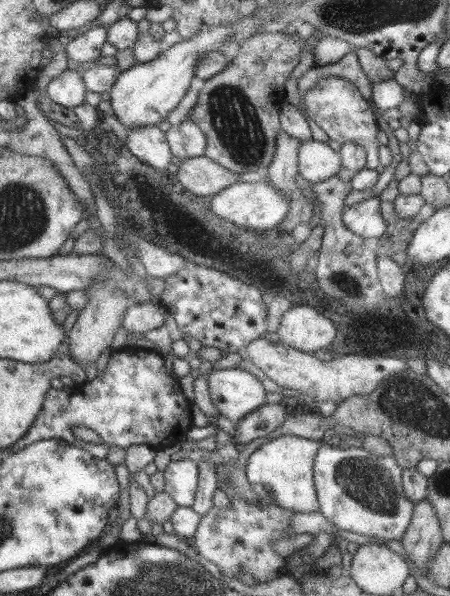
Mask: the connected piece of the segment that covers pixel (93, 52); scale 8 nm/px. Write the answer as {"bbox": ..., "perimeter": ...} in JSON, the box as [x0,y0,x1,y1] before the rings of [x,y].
{"bbox":[64,24,106,70],"perimeter":[[[95,24],[86,32],[69,39],[64,45],[67,70],[78,70],[78,64],[95,61],[100,56],[100,47],[106,40],[106,26]]]}

